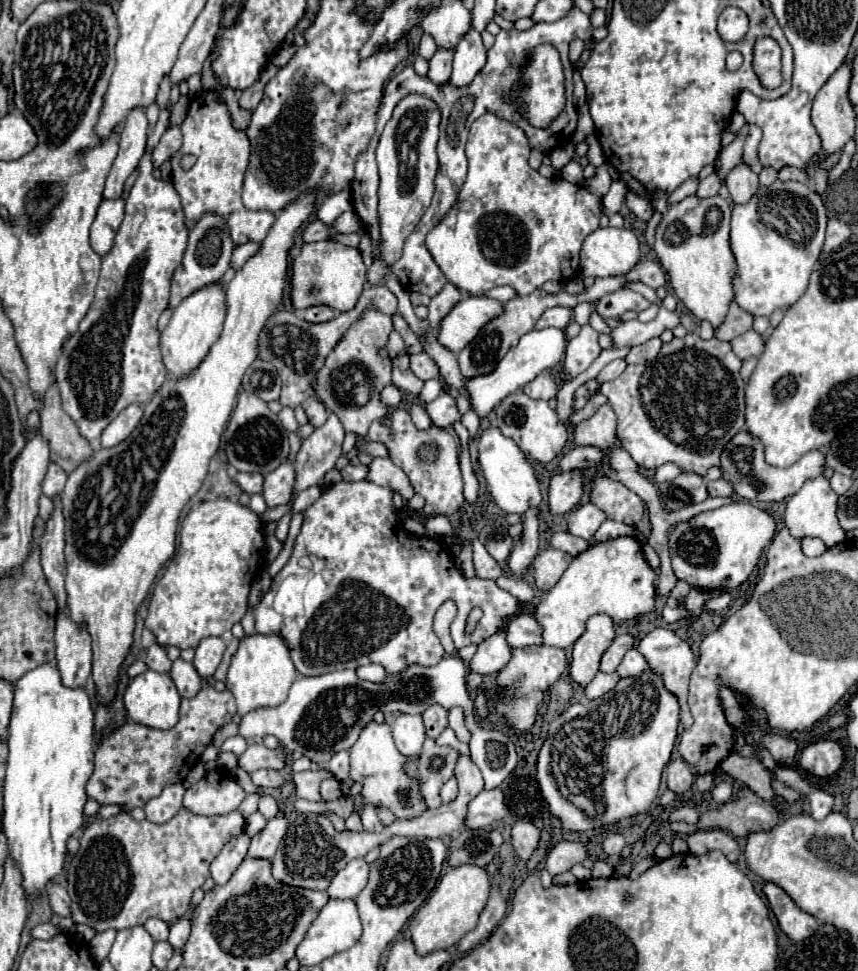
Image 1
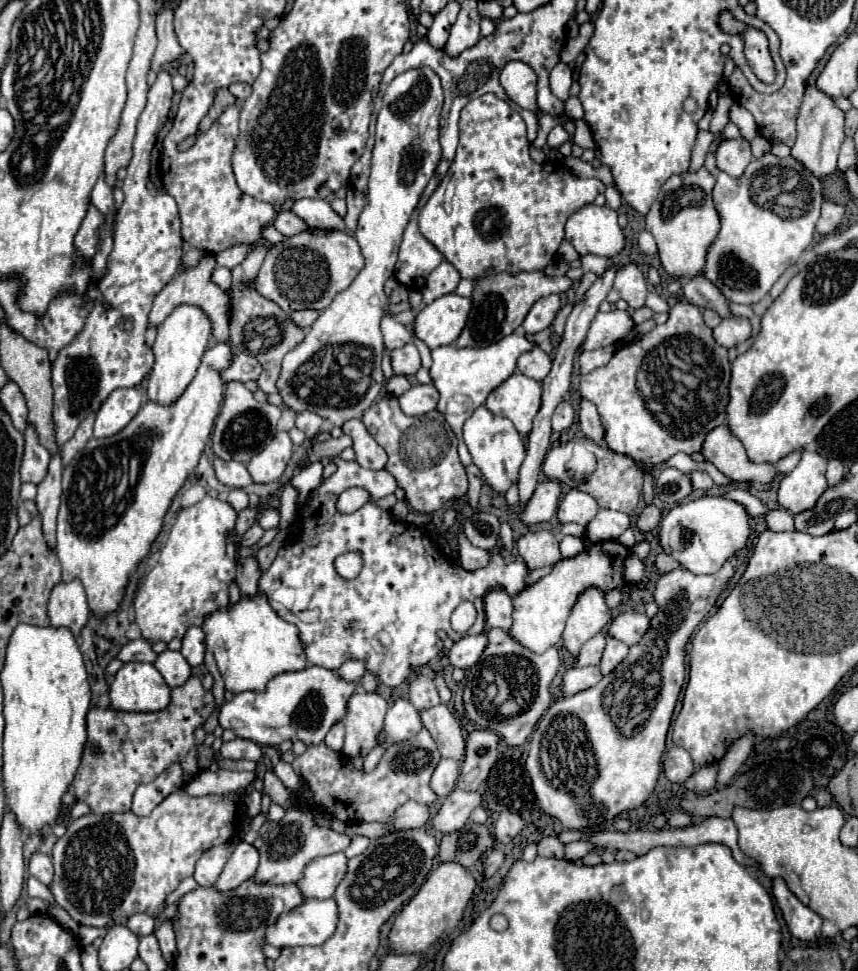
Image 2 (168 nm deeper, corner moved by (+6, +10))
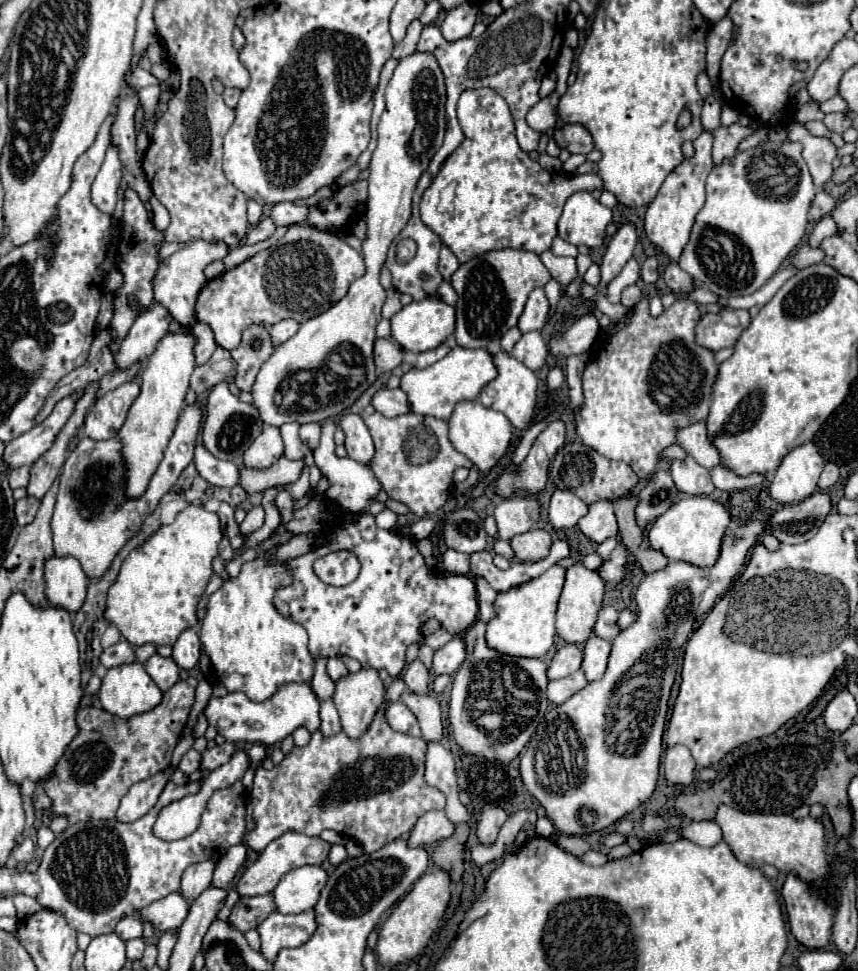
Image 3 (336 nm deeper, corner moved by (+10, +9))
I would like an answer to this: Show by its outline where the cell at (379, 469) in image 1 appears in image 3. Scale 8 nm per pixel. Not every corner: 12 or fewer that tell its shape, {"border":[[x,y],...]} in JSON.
{"border":[[347,413],[345,431],[347,457],[367,465],[375,445],[359,415]]}

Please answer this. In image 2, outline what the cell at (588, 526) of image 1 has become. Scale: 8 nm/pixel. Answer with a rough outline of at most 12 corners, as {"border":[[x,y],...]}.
{"border":[[571,490],[559,502],[561,524],[587,526],[599,506],[593,496]]}

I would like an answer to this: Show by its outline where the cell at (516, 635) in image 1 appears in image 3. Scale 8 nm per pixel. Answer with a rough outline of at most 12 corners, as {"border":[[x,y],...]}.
{"border":[[477,577],[479,619],[489,623],[497,591]]}

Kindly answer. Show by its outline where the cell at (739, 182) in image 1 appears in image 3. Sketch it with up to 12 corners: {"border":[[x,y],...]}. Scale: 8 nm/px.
{"border":[[719,127],[713,131],[713,163],[733,159],[755,129]]}

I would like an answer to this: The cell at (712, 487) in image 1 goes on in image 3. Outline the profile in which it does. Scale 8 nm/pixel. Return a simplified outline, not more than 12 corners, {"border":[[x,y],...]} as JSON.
{"border":[[693,457],[673,461],[671,475],[687,495],[711,495],[709,469]]}

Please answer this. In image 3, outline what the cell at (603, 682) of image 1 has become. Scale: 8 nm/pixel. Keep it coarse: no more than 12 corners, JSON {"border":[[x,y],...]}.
{"border":[[585,673],[549,681],[547,697],[561,705],[573,693],[583,689]]}

